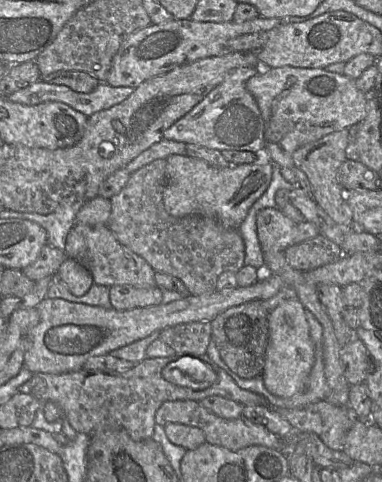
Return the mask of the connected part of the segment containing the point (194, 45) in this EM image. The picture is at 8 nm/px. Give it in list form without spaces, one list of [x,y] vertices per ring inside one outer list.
[[[257,17],[237,23],[197,22],[172,19],[162,24],[150,24],[130,34],[114,56],[105,82],[113,87],[136,88],[143,81],[167,73],[197,60],[223,56],[229,52],[228,41],[241,35],[270,31],[285,23],[286,18]]]

